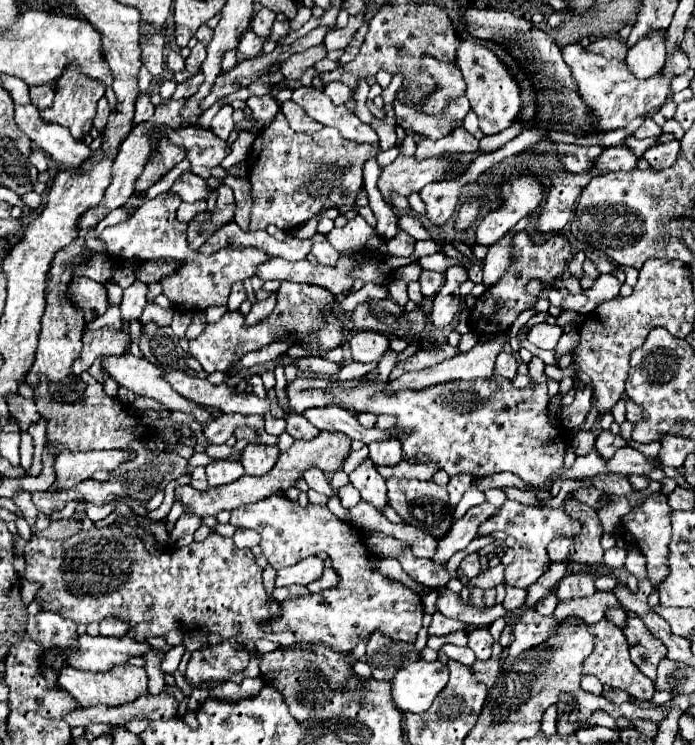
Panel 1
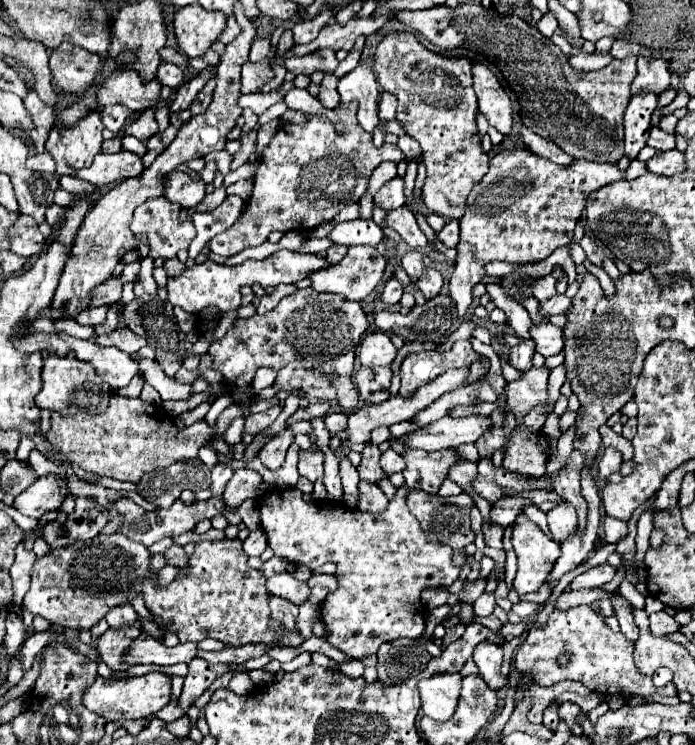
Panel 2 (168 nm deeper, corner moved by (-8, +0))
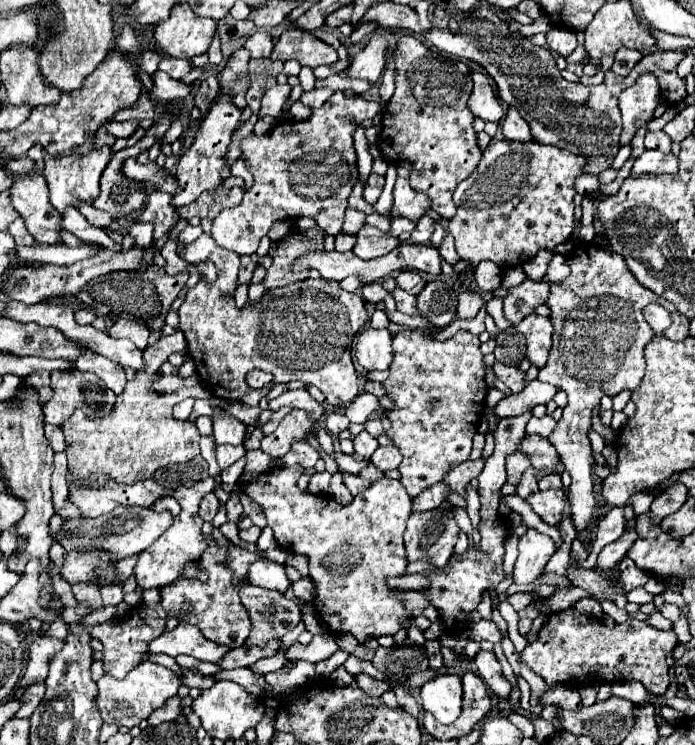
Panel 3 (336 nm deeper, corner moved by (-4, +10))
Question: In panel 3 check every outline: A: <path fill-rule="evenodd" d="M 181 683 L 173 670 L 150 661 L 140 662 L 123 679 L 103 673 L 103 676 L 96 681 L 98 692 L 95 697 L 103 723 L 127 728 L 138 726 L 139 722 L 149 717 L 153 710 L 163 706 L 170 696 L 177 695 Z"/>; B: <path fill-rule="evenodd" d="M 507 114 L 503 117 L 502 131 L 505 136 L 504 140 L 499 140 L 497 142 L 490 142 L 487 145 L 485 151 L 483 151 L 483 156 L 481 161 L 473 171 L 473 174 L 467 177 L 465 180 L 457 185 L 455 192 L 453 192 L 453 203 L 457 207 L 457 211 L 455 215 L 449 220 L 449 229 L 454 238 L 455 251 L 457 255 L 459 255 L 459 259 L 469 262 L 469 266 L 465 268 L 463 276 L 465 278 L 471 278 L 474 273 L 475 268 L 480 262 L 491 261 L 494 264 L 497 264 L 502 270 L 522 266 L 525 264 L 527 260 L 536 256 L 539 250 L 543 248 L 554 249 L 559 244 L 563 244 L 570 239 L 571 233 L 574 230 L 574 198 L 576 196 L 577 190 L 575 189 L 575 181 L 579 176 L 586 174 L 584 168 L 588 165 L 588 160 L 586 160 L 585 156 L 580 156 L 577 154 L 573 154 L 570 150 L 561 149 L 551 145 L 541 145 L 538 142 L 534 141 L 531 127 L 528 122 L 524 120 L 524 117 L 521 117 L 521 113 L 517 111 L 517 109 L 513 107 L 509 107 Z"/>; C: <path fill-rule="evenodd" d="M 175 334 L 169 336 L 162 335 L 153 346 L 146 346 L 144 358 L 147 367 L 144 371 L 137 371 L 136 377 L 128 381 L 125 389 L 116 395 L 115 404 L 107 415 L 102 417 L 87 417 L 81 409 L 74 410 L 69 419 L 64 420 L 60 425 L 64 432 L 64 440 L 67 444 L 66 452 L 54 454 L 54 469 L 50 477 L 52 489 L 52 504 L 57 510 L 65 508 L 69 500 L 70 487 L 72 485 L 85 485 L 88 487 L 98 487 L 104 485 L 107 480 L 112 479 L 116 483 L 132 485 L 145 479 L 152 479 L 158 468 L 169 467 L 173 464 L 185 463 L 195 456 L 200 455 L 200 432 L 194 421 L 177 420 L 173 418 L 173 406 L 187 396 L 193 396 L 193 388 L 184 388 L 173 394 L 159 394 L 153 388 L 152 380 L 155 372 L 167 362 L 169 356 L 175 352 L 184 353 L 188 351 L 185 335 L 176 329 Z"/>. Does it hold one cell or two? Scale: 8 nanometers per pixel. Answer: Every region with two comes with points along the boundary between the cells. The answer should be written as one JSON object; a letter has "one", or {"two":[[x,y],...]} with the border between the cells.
{"A":"one","B":{"two":[[505,139],[519,141],[533,141]]},"C":{"two":[[65,452],[67,461],[66,482],[70,486]]}}

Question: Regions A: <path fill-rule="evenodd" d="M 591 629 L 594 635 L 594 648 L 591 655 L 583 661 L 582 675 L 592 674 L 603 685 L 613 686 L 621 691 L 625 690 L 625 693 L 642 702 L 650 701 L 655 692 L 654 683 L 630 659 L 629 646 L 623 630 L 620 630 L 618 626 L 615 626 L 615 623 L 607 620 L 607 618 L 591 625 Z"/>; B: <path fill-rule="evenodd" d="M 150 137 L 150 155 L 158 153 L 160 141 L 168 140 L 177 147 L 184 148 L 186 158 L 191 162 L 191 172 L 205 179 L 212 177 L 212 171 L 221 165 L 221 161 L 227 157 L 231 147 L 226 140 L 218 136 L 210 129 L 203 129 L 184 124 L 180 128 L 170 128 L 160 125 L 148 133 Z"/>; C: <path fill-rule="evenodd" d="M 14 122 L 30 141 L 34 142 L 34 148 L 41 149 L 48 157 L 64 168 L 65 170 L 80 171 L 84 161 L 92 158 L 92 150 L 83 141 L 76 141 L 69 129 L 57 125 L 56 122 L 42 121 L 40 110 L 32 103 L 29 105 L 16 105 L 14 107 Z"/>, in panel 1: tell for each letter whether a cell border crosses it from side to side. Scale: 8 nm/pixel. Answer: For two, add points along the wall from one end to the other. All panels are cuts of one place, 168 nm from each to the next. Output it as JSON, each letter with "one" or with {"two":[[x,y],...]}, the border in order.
{"A":"one","B":"one","C":"one"}

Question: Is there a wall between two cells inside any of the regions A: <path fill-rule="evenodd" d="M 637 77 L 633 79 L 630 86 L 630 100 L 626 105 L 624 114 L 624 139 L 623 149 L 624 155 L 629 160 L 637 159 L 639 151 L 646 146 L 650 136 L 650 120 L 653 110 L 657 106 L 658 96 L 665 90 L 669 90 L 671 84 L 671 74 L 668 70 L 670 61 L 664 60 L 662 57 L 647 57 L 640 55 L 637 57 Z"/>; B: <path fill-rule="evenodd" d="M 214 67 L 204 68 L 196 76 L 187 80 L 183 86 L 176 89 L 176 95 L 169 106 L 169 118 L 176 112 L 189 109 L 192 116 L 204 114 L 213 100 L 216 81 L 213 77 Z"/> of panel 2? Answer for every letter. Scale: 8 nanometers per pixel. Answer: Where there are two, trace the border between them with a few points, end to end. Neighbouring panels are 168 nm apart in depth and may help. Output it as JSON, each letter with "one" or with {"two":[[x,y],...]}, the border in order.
{"A":{"two":[[631,96],[642,90],[651,90],[657,96]]},"B":{"two":[[212,77],[202,86],[187,108]]}}

